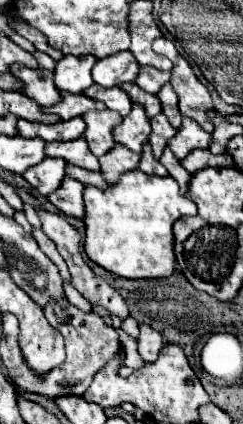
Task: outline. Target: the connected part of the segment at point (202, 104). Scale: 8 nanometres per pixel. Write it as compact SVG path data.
M160 37L152 43L152 49L160 55L166 55L172 61L170 83L178 95L178 109L184 117L194 119L204 131L212 133L212 123L208 121L208 111L212 109L210 91L198 81L188 61L178 53L174 43L166 37Z

